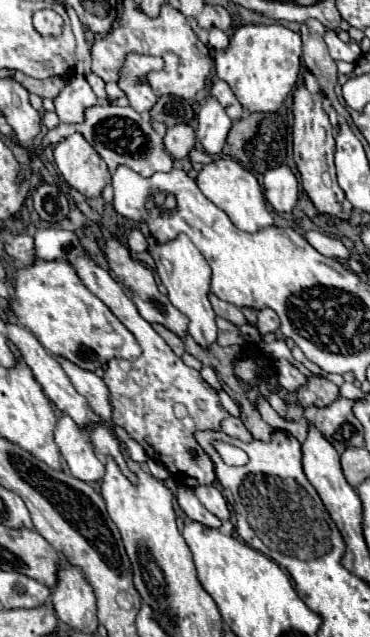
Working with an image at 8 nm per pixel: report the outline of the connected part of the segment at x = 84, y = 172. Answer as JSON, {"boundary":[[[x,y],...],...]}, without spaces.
{"boundary":[[[79,132],[57,144],[55,164],[65,182],[87,198],[97,198],[111,182],[107,164]]]}

